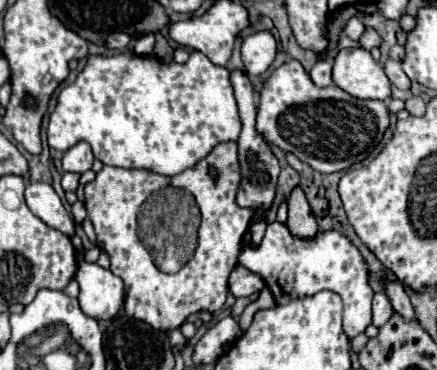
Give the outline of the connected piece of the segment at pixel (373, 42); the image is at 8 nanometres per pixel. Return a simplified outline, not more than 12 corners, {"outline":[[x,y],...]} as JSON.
{"outline":[[366,28],[359,44],[365,50],[381,46],[381,36],[373,28]]}

